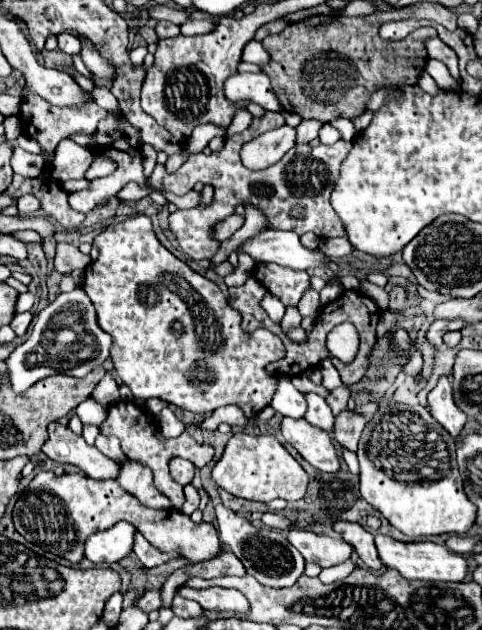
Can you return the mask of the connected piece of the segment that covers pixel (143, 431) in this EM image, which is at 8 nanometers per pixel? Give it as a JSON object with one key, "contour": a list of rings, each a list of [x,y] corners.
{"contour":[[[117,402],[115,406],[111,406],[109,414],[107,414],[107,420],[103,422],[103,426],[99,430],[105,436],[117,436],[121,440],[121,450],[129,460],[135,460],[135,462],[153,470],[157,490],[169,498],[171,508],[175,508],[175,510],[179,510],[183,506],[185,496],[183,496],[183,486],[177,484],[169,476],[169,466],[167,466],[169,460],[173,456],[179,456],[179,458],[191,460],[197,468],[201,468],[213,458],[213,448],[209,444],[197,444],[187,432],[183,432],[179,438],[171,438],[171,440],[165,438],[159,430],[153,432],[153,418],[147,416],[145,410],[137,408],[133,402]]]}

